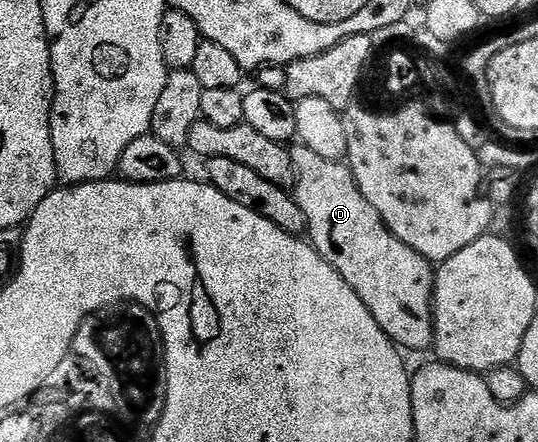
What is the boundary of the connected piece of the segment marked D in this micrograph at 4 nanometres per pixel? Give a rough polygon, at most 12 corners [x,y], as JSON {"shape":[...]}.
{"shape":[[289,149],[312,245],[400,350],[432,348],[436,270],[343,161]]}

